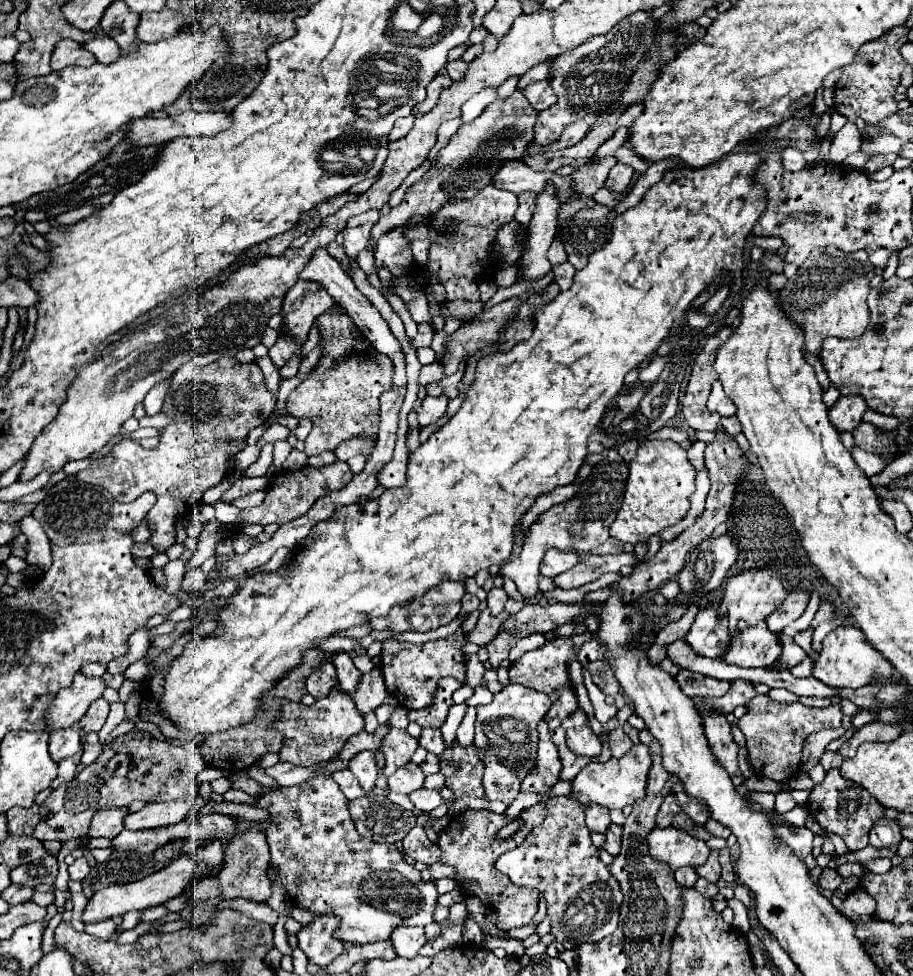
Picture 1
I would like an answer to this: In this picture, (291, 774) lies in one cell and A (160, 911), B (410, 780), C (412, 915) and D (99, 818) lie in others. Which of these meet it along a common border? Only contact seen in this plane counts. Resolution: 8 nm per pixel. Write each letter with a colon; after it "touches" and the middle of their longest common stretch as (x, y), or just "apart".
A: apart
B: apart
C: touches (298, 783)
D: apart

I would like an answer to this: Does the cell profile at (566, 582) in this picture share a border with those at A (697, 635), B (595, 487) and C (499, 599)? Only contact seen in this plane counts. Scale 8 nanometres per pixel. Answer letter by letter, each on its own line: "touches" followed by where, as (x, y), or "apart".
A: apart
B: touches (600, 555)
C: apart

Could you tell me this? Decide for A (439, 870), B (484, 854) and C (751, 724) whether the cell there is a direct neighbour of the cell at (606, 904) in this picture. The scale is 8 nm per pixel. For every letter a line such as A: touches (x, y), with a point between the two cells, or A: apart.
A: apart
B: touches (513, 848)
C: apart

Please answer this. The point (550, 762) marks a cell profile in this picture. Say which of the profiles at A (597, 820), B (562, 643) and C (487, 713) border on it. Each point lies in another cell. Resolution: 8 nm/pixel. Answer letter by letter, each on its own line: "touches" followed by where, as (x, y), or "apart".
A: apart
B: touches (546, 724)
C: touches (534, 757)

